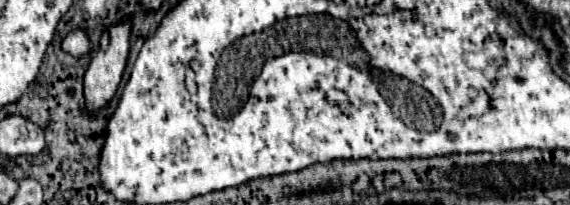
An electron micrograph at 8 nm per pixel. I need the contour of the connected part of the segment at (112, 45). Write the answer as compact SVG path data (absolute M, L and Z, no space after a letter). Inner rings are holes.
M127 20L103 32L101 48L85 72L87 114L97 114L115 96L129 54L129 32L131 26Z

